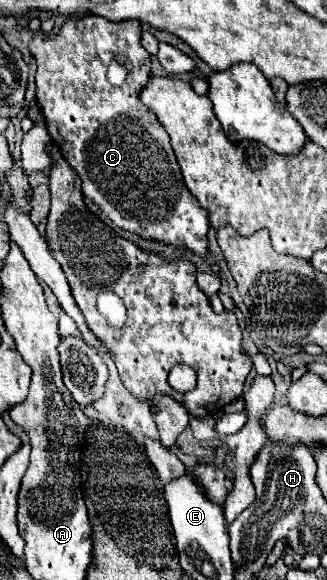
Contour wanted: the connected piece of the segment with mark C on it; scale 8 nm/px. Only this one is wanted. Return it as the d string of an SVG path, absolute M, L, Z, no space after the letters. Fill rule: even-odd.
M99 16L71 18L59 28L59 34L51 38L37 32L29 42L29 50L37 58L37 102L45 116L51 142L79 174L83 182L83 194L91 198L119 228L129 230L145 240L161 240L167 244L191 248L197 256L205 256L209 232L207 210L201 208L201 204L193 200L185 188L165 128L139 100L139 92L151 76L151 60L141 46L141 22L111 22ZM111 62L127 68L127 80L123 86L113 86L107 80L107 68Z

